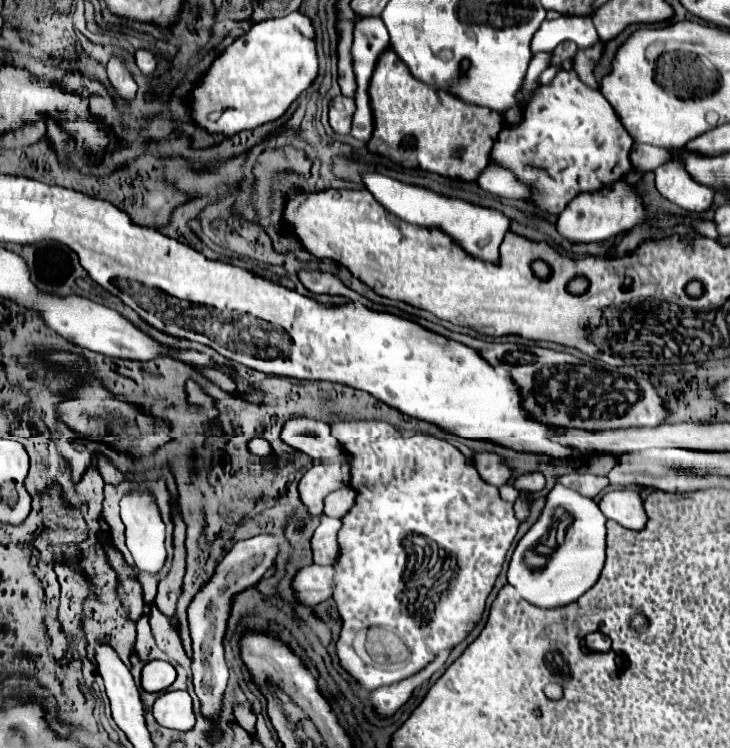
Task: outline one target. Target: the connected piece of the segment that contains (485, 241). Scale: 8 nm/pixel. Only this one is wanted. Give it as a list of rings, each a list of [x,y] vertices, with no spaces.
[[[362,172],[360,174],[366,190],[394,216],[398,216],[404,222],[410,224],[418,224],[418,226],[438,226],[444,232],[448,232],[450,236],[454,236],[454,240],[464,246],[466,252],[470,252],[476,258],[484,258],[484,260],[496,260],[498,258],[498,246],[510,226],[508,216],[502,210],[496,208],[486,208],[486,206],[478,206],[472,204],[468,200],[462,198],[448,198],[444,194],[438,194],[430,188],[424,186],[416,186],[416,184],[406,184],[400,180],[394,180],[390,176],[384,176],[380,172]]]

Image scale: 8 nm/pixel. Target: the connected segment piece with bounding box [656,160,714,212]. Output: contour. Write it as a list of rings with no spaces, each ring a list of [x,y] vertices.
[[[668,162],[656,170],[656,188],[670,202],[688,208],[692,212],[702,212],[710,208],[714,190],[694,182],[680,162]]]

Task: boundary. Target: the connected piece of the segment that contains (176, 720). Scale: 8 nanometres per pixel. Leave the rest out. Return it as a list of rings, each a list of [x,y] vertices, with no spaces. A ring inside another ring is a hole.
[[[168,690],[160,694],[160,698],[154,702],[152,714],[156,722],[170,730],[190,730],[196,724],[192,698],[184,690]]]

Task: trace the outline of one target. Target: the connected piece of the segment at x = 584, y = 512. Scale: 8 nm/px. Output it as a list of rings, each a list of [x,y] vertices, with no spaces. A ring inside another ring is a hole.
[[[556,484],[548,494],[540,520],[518,542],[506,576],[508,584],[512,584],[526,602],[538,608],[560,608],[576,602],[576,598],[586,594],[598,582],[604,562],[606,516],[594,500],[578,494],[572,488]],[[560,522],[570,522],[562,544],[558,540]]]

